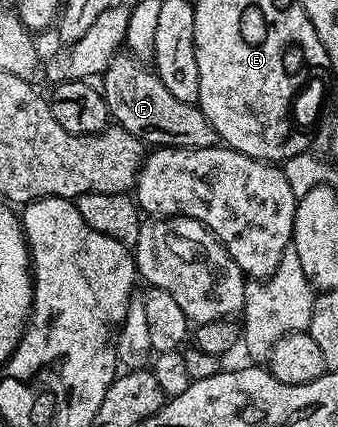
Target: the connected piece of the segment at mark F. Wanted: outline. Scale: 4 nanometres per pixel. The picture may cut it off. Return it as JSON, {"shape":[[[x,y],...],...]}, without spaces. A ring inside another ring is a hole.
{"shape":[[[127,51],[116,54],[102,74],[102,92],[111,120],[148,147],[170,149],[201,149],[217,144],[218,138],[210,119],[199,104],[182,103],[166,91],[166,83],[143,60]]]}

